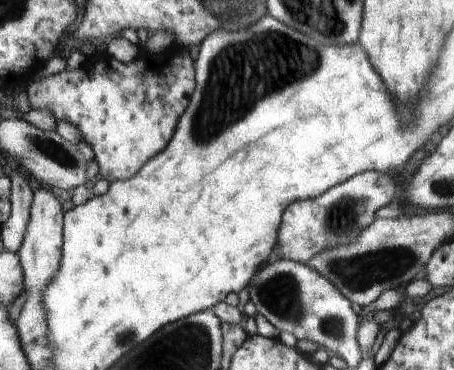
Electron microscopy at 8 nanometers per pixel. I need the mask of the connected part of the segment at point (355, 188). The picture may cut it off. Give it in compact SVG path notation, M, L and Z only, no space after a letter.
M367 171L331 187L321 196L290 204L282 215L277 257L305 265L307 260L323 250L347 246L349 242L359 240L357 236L373 224L375 212L391 204L395 198L395 188L397 182L393 176Z

